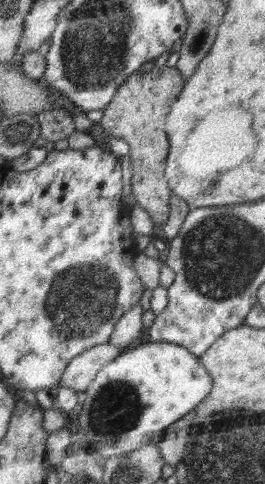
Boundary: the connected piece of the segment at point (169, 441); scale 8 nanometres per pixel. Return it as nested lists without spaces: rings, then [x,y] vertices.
[[[192,410],[190,414],[186,414],[178,422],[174,422],[174,426],[170,425],[162,435],[162,440],[157,447],[166,465],[176,466],[182,460],[188,430],[190,430],[194,416],[196,416],[196,410]]]

